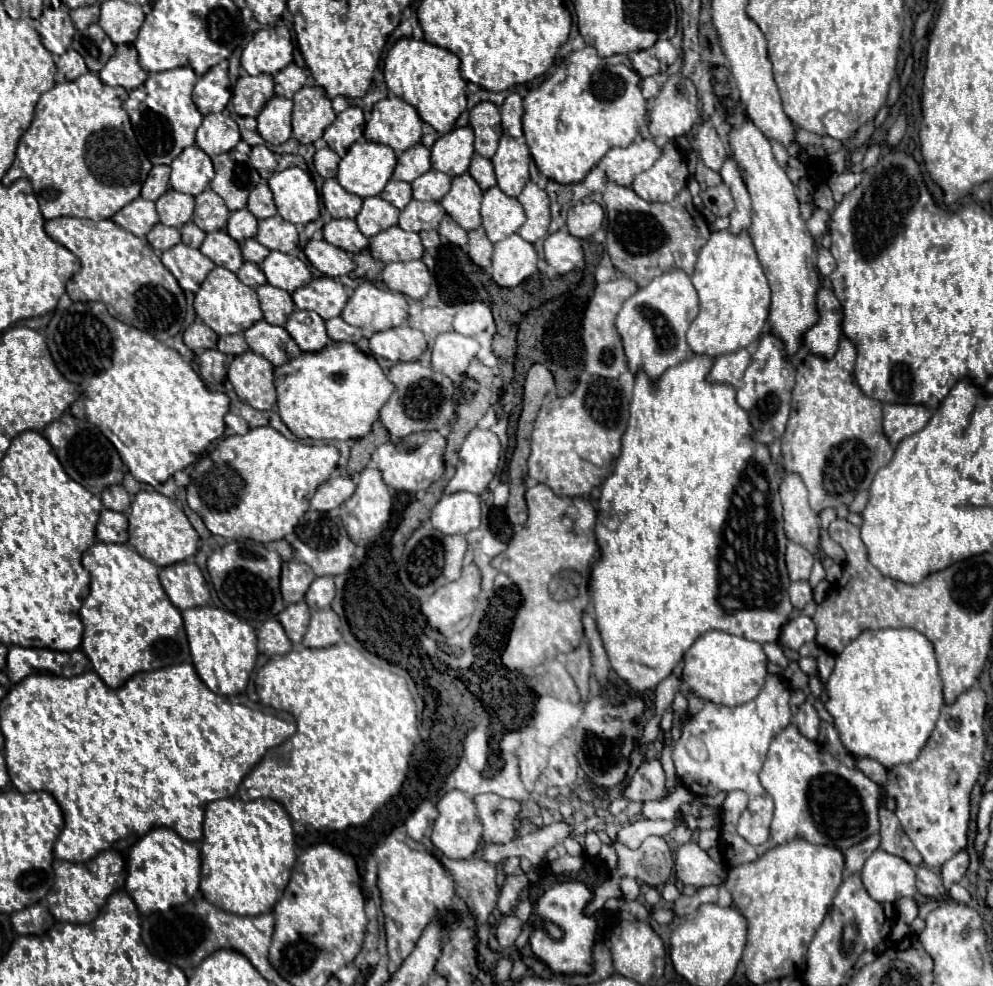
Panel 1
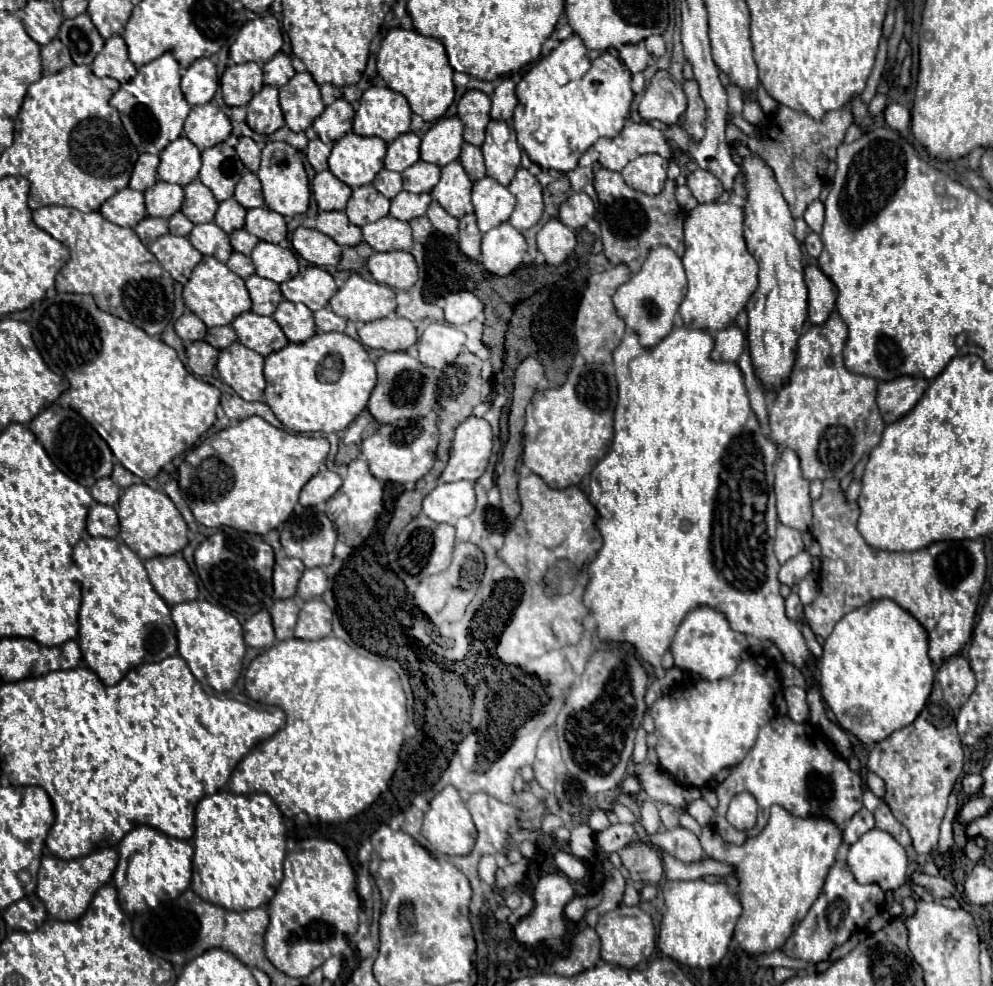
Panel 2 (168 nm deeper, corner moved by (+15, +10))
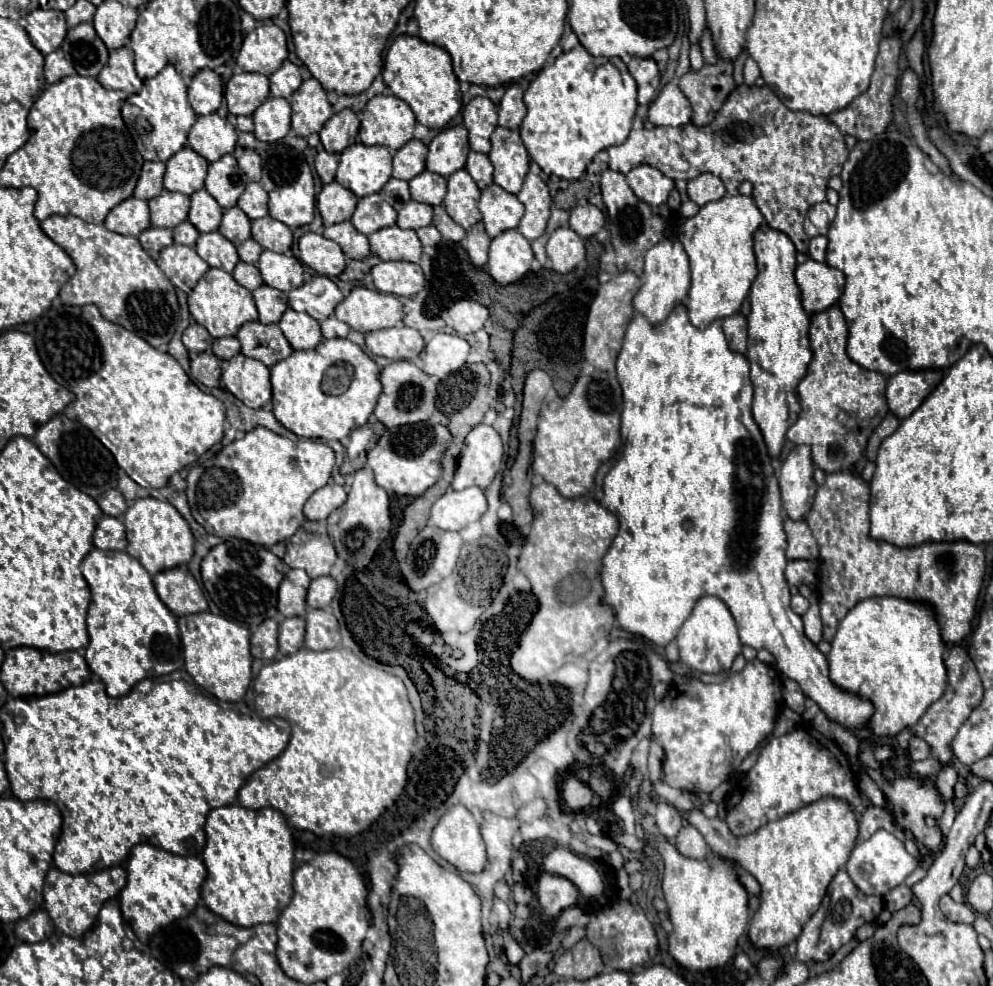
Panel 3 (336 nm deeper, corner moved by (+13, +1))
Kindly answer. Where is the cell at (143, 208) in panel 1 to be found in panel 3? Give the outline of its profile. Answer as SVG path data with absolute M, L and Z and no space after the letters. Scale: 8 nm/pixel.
M128 197L108 213L104 225L114 233L138 237L142 231L150 227L148 203L136 197Z

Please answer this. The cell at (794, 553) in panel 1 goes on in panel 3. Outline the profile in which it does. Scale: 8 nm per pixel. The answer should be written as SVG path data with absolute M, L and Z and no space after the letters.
M784 521L784 531L786 531L786 559L796 561L796 559L808 559L816 561L818 559L818 543L810 533L810 527L804 521Z

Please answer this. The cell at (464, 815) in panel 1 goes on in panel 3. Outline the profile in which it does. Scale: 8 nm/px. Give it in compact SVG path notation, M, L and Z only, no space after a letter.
M454 805L440 817L438 825L432 829L432 849L450 865L454 865L458 871L478 873L486 865L486 849L484 849L478 823L464 805Z

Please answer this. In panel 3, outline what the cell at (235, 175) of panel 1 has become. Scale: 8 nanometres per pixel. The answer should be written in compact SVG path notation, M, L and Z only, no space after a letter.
M224 155L218 161L210 163L204 187L220 203L222 209L234 207L246 185L248 177L240 171L234 155Z

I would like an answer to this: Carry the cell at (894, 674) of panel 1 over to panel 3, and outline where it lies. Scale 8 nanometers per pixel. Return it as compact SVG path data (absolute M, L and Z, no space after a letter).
M870 597L848 611L832 639L830 679L836 687L872 701L874 715L866 723L870 731L878 737L896 737L942 697L948 685L944 651L940 627L928 605L896 597Z

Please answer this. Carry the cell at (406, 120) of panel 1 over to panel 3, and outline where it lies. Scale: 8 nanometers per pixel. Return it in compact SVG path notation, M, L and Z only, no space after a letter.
M394 95L372 97L360 113L360 141L364 145L382 145L398 151L412 139L416 125L414 113L408 103Z

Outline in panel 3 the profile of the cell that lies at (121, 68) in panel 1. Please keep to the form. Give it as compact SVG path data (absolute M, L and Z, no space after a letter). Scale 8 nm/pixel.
M120 47L110 53L108 63L102 67L98 81L106 89L120 89L128 95L142 89L142 79L134 71L134 53L128 47Z

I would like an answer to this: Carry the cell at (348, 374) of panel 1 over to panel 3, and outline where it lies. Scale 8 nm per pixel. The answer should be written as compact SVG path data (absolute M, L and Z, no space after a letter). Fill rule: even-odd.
M324 339L314 349L294 351L288 359L278 361L270 369L272 377L272 413L274 417L294 435L306 439L346 439L354 427L366 425L370 413L376 407L378 395L382 393L380 369L376 363L352 341L348 339ZM340 363L350 365L350 385L344 389L338 371L338 389L326 393L322 389L324 373Z

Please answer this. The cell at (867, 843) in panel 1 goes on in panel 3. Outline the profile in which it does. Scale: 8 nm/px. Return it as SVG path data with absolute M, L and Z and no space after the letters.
M868 805L866 811L860 815L858 819L858 839L864 841L864 839L870 839L872 833L876 833L878 829L886 829L886 831L894 831L896 825L892 823L892 817L880 809L880 807L874 807L874 805Z

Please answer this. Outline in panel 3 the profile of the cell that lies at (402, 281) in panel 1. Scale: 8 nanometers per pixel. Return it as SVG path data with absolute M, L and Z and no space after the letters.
M382 261L372 269L374 285L380 293L398 297L412 297L424 287L424 273L420 265L408 261Z

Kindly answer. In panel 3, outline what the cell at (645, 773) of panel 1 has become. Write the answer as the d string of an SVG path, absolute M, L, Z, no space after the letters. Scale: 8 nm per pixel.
M820 799L746 837L734 837L724 821L708 819L702 811L680 811L680 815L702 833L714 855L734 861L760 883L760 907L750 919L748 937L754 947L768 951L796 941L802 925L822 903L828 883L846 865L858 835L856 813L842 799Z

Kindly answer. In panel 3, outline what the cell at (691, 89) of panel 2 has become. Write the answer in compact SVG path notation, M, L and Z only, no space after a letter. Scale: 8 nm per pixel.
M718 59L716 65L704 65L696 73L686 73L678 81L682 93L692 105L692 123L708 125L726 97L736 89L732 79L732 65Z

